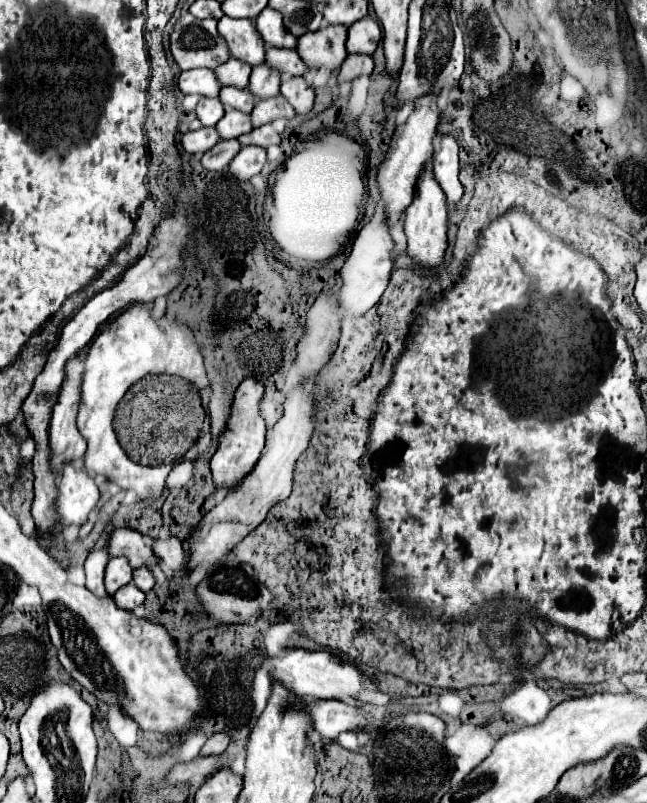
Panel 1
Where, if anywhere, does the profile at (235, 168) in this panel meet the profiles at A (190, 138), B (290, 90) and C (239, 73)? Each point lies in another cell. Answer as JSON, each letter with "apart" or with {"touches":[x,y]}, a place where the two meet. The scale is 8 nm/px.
{"A":"apart","B":"apart","C":"apart"}

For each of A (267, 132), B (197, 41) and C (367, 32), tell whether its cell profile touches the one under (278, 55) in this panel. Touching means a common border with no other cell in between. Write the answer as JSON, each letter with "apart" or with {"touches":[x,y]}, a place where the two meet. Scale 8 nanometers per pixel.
{"A":"apart","B":"apart","C":"apart"}

